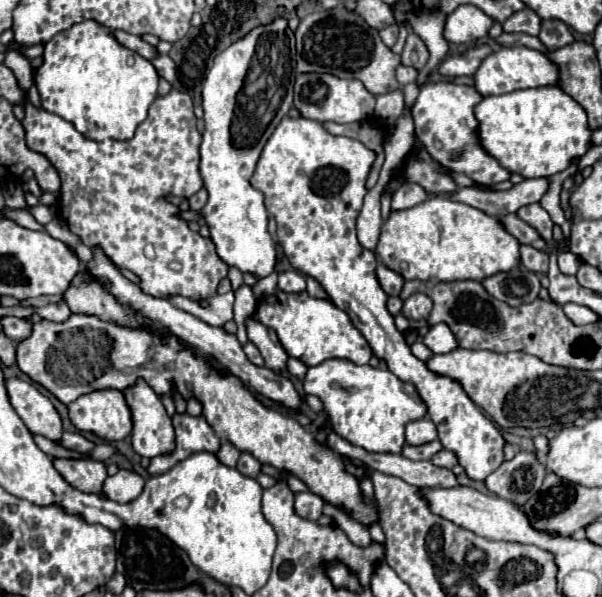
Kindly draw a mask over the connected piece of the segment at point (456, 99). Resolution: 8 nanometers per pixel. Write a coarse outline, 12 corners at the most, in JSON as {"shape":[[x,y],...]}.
{"shape":[[425,83],[411,107],[433,161],[495,185],[511,173],[481,145],[469,85]]}

